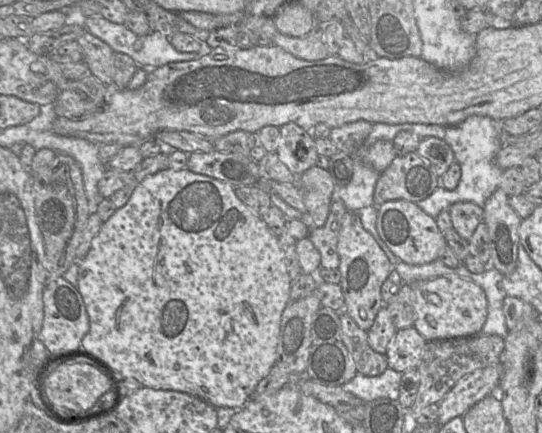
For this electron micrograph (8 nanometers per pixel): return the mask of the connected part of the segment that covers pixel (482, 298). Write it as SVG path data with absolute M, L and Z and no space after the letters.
M439 277L409 286L415 294L413 327L427 342L480 334L487 319L487 298L480 286L459 277Z

